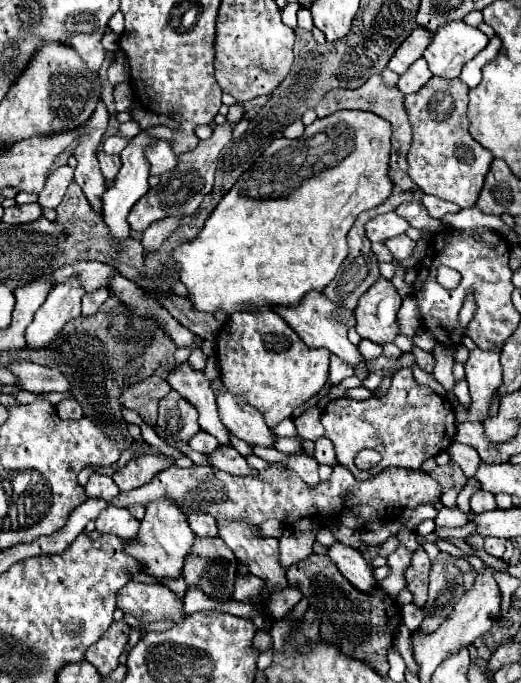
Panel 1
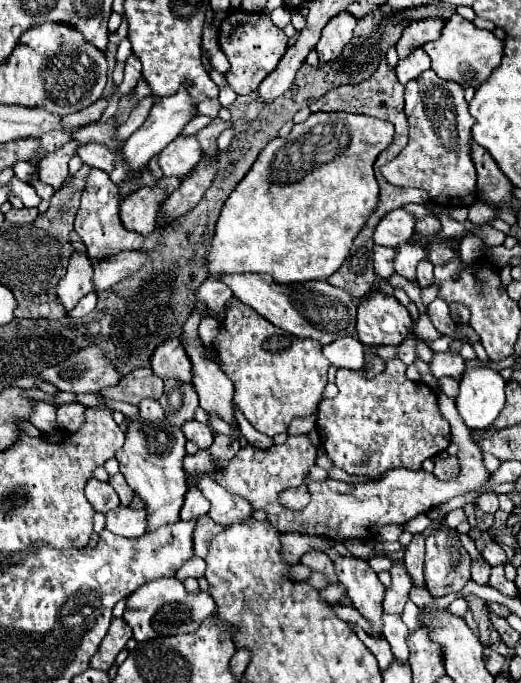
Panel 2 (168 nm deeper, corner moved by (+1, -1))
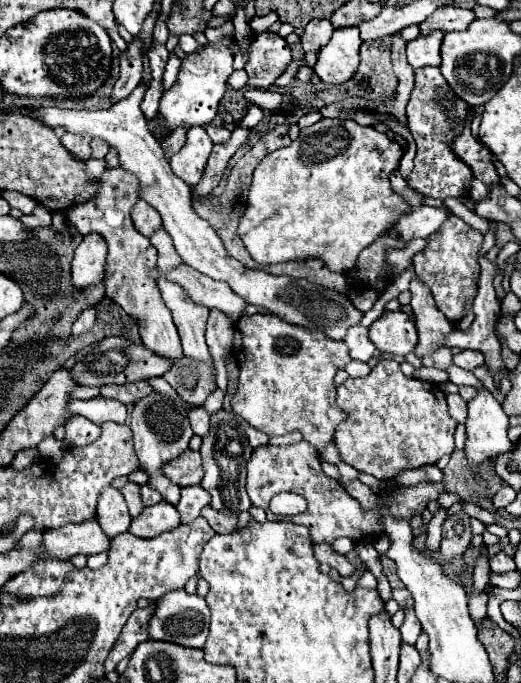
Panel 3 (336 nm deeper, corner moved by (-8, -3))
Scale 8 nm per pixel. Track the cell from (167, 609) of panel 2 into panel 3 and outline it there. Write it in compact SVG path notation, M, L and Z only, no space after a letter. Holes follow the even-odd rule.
M184 588L166 592L160 600L154 602L154 610L148 622L148 634L152 640L166 640L188 648L202 648L206 644L210 626L210 608L206 600L198 594L188 594Z

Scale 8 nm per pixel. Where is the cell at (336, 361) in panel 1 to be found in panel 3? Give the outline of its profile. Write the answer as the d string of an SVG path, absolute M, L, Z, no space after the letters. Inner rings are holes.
M360 324L348 328L344 344L350 350L350 358L358 360L358 362L368 362L374 356L374 350L376 350L374 344L368 340L368 330Z

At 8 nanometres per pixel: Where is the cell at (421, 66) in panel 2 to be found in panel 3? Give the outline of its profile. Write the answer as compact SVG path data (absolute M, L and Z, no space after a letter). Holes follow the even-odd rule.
M432 32L430 36L418 36L416 40L408 42L406 54L412 70L424 68L424 66L440 66L442 36L444 36L442 32Z

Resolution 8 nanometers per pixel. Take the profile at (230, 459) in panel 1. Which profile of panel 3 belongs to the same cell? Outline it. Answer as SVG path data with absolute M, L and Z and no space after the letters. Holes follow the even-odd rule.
M188 450L184 452L184 456L172 460L170 464L166 464L164 474L180 484L180 486L192 486L192 484L200 484L204 470L202 470L202 460L200 460L200 452Z

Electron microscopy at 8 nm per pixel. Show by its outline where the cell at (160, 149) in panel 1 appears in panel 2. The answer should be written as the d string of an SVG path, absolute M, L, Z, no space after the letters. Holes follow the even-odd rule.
M179 136L165 146L159 154L159 166L163 176L185 176L195 168L201 158L201 146L197 136Z

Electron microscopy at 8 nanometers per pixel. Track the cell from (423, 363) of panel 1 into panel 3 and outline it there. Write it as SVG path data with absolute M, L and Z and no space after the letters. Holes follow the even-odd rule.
M462 350L460 354L454 356L454 364L464 370L474 370L476 366L484 364L484 354L478 350Z

